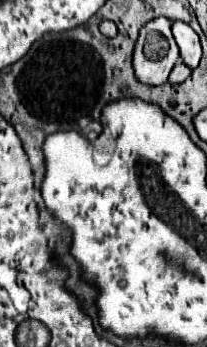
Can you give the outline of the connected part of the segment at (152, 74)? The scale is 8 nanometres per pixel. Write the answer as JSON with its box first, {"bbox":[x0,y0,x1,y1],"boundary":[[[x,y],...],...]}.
{"bbox":[133,17,179,85],"boundary":[[[157,17],[139,31],[133,49],[133,71],[145,85],[163,85],[179,61],[179,49],[171,35],[171,21]]]}

